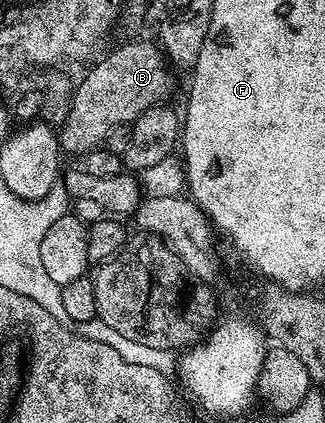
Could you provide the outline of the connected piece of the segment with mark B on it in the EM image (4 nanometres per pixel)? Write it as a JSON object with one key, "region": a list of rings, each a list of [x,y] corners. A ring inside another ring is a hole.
{"region":[[[123,43],[116,51],[108,50],[90,68],[92,71],[75,83],[75,96],[67,121],[57,131],[60,148],[66,154],[68,151],[79,157],[94,151],[106,140],[113,125],[132,124],[136,117],[145,113],[145,109],[168,98],[166,95],[171,91],[173,71],[162,50],[151,43]]]}

